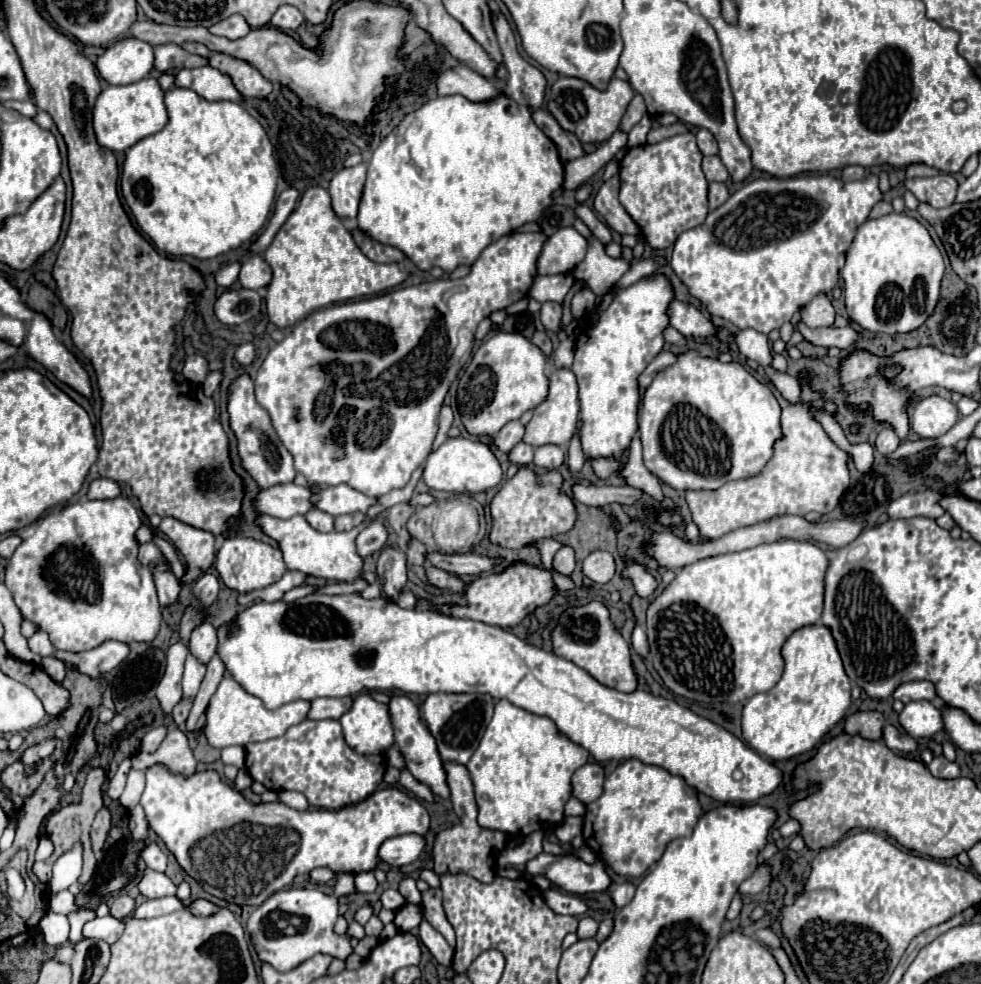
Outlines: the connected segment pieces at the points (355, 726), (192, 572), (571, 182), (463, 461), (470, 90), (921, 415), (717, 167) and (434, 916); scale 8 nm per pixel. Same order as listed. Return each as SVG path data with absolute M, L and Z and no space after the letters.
M358 694L354 698L354 704L348 712L342 714L338 720L342 724L344 738L350 748L354 748L358 754L374 754L374 752L386 752L394 744L394 732L388 716L388 706L376 702L370 694Z
M162 518L158 530L172 540L186 560L186 572L180 578L180 586L192 586L214 562L214 534L188 526L176 518Z
M614 132L610 140L606 140L598 150L580 156L576 160L570 160L566 164L566 176L564 176L564 190L576 190L584 182L588 182L600 168L604 168L614 154L626 146L626 134L624 132Z
M462 436L448 438L442 446L430 452L422 480L432 490L446 490L446 492L484 492L496 486L502 478L502 468L490 448L482 442L472 442Z
M456 66L442 72L436 84L440 96L460 94L470 102L490 102L500 94L500 88L490 78L484 78L468 66Z
M928 396L920 400L912 412L912 430L922 438L944 436L956 422L956 404L940 396Z
M704 156L702 170L704 170L708 182L726 182L728 180L728 170L718 156Z
M428 888L426 892L422 892L422 914L448 940L450 946L456 944L454 930L452 930L450 922L446 920L446 914L442 908L442 892L440 890Z

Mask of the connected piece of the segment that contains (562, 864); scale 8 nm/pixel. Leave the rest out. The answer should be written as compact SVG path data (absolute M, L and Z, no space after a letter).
M540 854L526 864L528 874L542 874L568 894L582 896L586 892L602 892L610 886L610 876L604 864L584 864L574 856L552 856Z

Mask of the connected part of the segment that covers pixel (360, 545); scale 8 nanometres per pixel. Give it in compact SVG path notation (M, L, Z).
M382 520L370 522L356 538L356 552L360 558L368 558L388 544L388 528Z

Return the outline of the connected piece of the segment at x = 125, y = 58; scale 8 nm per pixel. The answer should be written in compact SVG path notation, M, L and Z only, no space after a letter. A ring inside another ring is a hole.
M126 36L96 58L96 68L108 84L132 84L152 72L154 48L144 40Z

